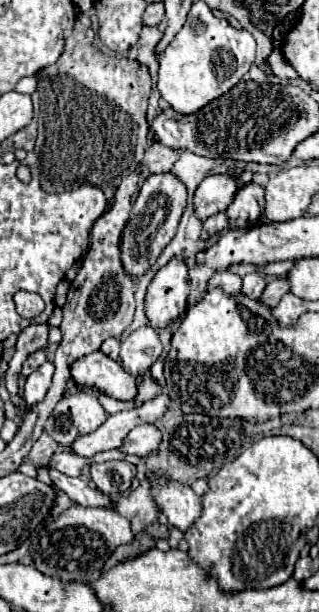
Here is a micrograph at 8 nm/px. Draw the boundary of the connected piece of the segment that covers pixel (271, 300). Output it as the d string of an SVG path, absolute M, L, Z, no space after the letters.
M283 277L283 279L275 279L275 281L271 281L271 283L267 283L267 287L265 287L265 291L263 291L263 295L261 295L261 303L265 303L267 307L277 307L279 305L279 301L281 301L281 297L285 295L285 293L289 293L291 291L291 287L289 287L289 281Z

